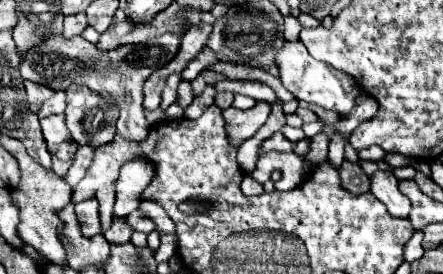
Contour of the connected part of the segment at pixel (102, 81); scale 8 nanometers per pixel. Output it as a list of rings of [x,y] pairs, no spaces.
[[[166,33],[140,45],[122,45],[120,49],[104,53],[82,37],[68,39],[64,35],[46,35],[42,37],[40,45],[26,51],[20,59],[20,75],[22,79],[48,85],[56,91],[66,91],[66,87],[70,87],[72,83],[86,83],[90,89],[94,89],[102,97],[108,97],[120,107],[120,119],[116,125],[118,135],[128,141],[140,143],[148,137],[150,131],[150,125],[142,115],[142,85],[146,81],[146,75],[150,75],[158,67],[164,67],[178,53],[180,43],[182,39],[178,35]]]

